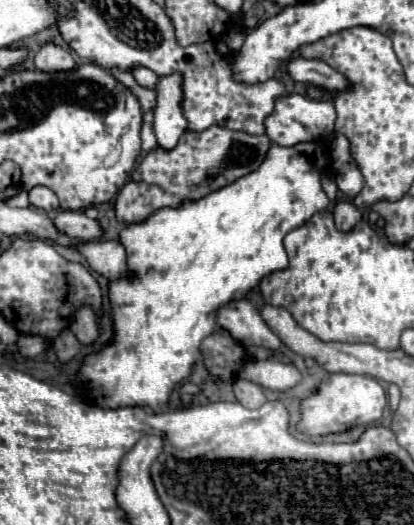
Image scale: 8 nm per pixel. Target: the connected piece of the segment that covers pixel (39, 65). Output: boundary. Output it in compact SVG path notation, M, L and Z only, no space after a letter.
M45 45L41 51L37 51L35 55L35 69L37 71L71 71L77 67L77 61L73 59L73 55L59 47L59 45Z

